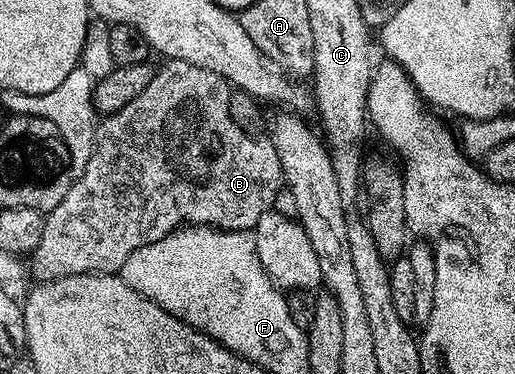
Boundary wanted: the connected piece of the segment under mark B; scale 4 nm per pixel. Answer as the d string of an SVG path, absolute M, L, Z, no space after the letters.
M170 59L162 62L163 66L155 69L155 74L152 79L149 80L149 85L142 91L141 95L138 95L131 103L128 103L121 110L116 113L106 114L98 122L95 128L95 146L92 147L92 157L88 161L88 165L81 169L81 172L72 180L69 191L65 191L65 199L61 199L61 203L57 203L57 207L53 207L51 212L46 214L43 222L43 234L41 235L41 243L35 248L35 252L29 261L29 273L36 278L36 282L42 283L44 281L56 281L62 277L68 277L69 275L81 275L82 273L114 273L118 274L122 270L123 264L129 259L129 255L133 255L133 251L137 251L141 247L145 247L149 243L157 243L157 239L165 239L176 229L184 225L209 225L217 229L246 229L248 231L254 230L255 224L261 219L263 213L268 212L272 208L271 205L275 201L275 196L278 195L279 189L284 188L285 182L283 179L283 168L281 167L281 159L277 157L277 151L275 150L275 144L270 141L266 136L260 135L254 137L249 135L245 131L241 131L241 127L237 127L237 123L233 123L233 118L229 115L229 99L231 98L233 89L229 84L227 78L223 77L220 73L214 73L213 71L205 71L205 67L193 67L193 63L185 63L184 61L172 61Z

